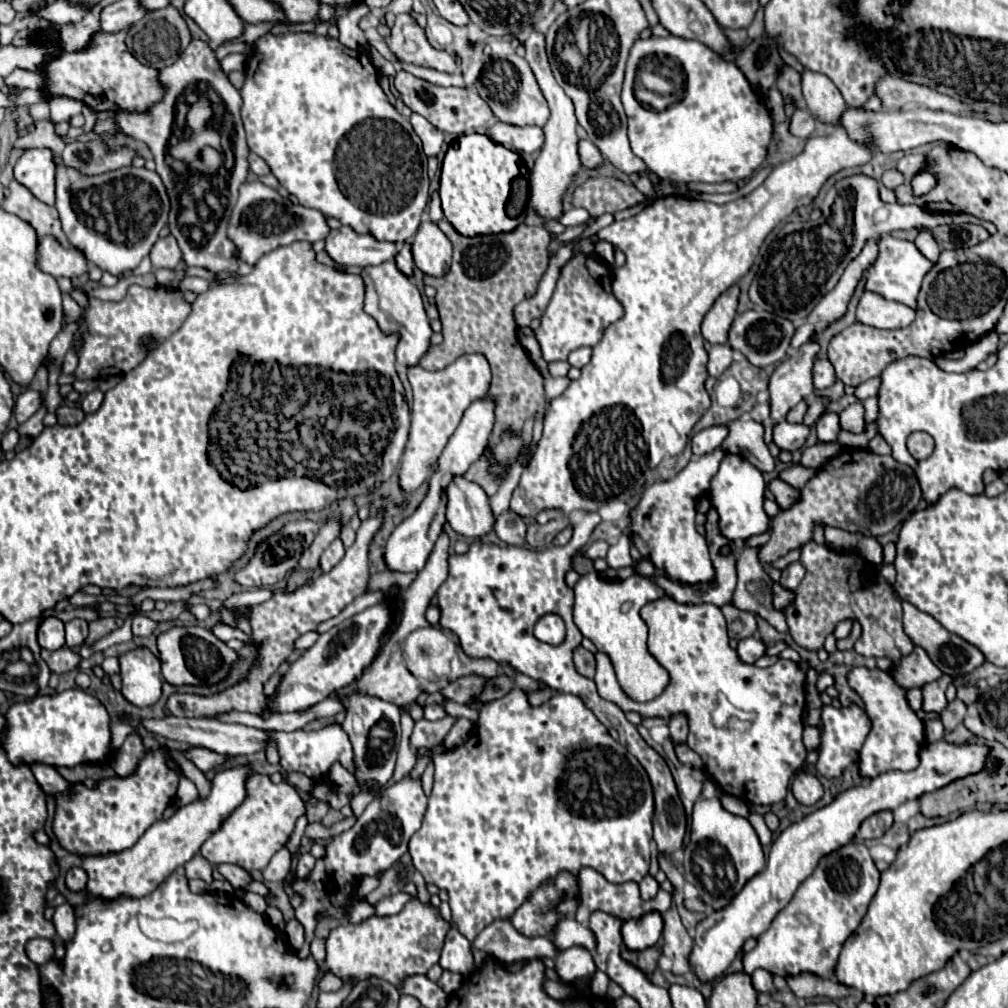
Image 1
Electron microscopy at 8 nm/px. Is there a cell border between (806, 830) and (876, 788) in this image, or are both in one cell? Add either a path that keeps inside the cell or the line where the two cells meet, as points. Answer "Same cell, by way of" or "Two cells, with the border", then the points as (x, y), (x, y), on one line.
Same cell, by way of (813, 820)

